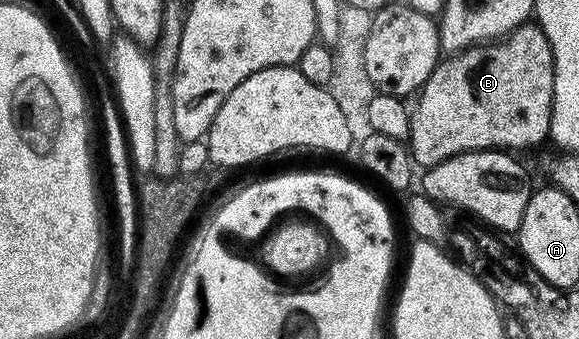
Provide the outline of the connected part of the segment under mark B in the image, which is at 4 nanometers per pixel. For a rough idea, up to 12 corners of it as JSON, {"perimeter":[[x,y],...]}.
{"perimeter":[[537,22],[443,58],[410,112],[419,168],[550,139]]}

